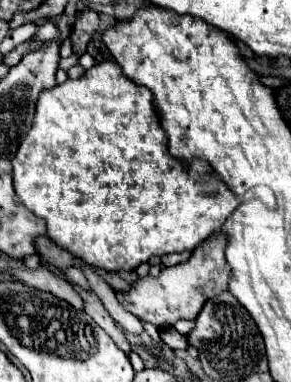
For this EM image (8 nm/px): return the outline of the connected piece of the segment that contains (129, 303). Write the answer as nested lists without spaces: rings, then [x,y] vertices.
[[[211,236],[203,246],[195,248],[191,258],[179,266],[163,268],[163,272],[153,278],[137,278],[129,290],[117,290],[117,300],[123,308],[135,314],[141,322],[149,322],[157,328],[173,326],[177,320],[195,320],[205,300],[227,290],[227,260],[225,260],[225,238]]]

